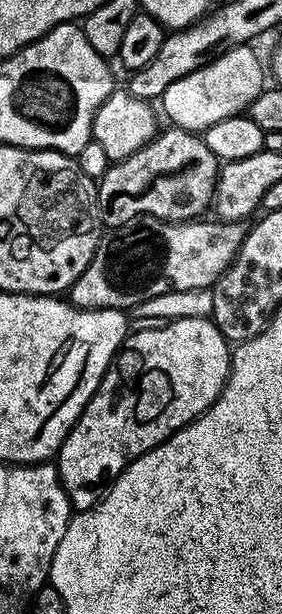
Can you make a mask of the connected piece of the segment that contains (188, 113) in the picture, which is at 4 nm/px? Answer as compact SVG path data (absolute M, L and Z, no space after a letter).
M245 44L243 46L233 46L213 57L211 60L204 63L203 66L199 66L194 72L190 72L186 76L182 76L182 80L174 80L174 84L170 84L170 88L166 88L164 97L162 99L162 105L164 105L164 114L169 118L173 127L181 130L191 130L193 132L202 132L206 128L210 128L210 124L218 124L218 120L226 120L226 116L234 116L235 114L243 114L247 111L248 105L260 95L260 91L265 89L266 82L264 82L264 74L266 78L266 70L260 67L260 62L256 59L256 54L252 51L251 45Z

